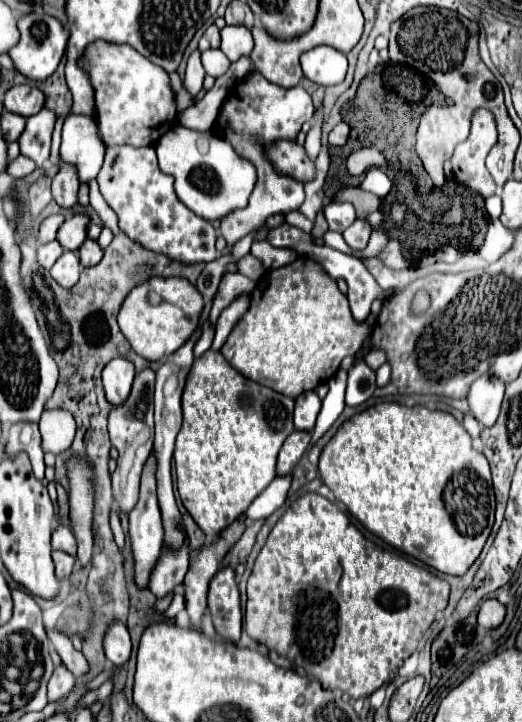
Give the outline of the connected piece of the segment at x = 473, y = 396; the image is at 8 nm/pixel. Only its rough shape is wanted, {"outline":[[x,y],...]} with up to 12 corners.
{"outline":[[480,377],[468,391],[470,413],[492,427],[504,383]]}

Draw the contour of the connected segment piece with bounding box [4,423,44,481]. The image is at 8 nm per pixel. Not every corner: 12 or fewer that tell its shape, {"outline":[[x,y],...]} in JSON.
{"outline":[[36,423],[10,427],[4,457],[26,453],[36,479],[44,479],[44,453]]}

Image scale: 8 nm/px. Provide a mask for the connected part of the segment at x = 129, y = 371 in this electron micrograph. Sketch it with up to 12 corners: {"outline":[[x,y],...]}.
{"outline":[[116,357],[102,371],[106,399],[118,405],[132,387],[134,365]]}

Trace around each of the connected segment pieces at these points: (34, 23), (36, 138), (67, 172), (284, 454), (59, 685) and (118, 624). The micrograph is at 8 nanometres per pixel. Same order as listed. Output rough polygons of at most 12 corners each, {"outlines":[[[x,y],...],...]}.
{"outlines":[[[42,9],[20,17],[10,51],[36,81],[56,71],[68,31]],[[42,109],[26,119],[20,153],[34,163],[50,157],[56,117]],[[68,165],[52,179],[52,197],[60,207],[74,207],[80,181]],[[294,431],[278,455],[278,475],[288,475],[310,443],[308,431]],[[60,663],[48,681],[48,703],[66,697],[76,677]],[[118,619],[104,635],[106,659],[124,665],[130,659],[126,625]]]}

